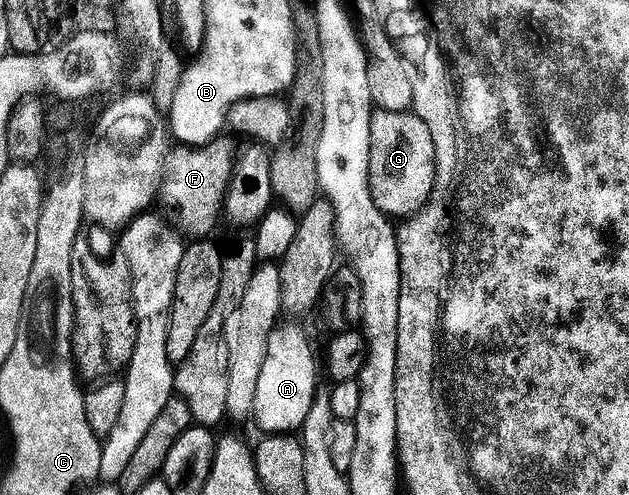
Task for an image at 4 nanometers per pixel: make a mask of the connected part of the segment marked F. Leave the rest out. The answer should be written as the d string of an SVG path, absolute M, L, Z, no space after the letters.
M224 138L214 139L202 148L178 146L171 151L166 159L166 169L162 171L160 204L167 208L165 211L172 217L173 223L187 237L209 237L210 231L217 226L218 215L220 218L224 212L235 163L234 144Z

